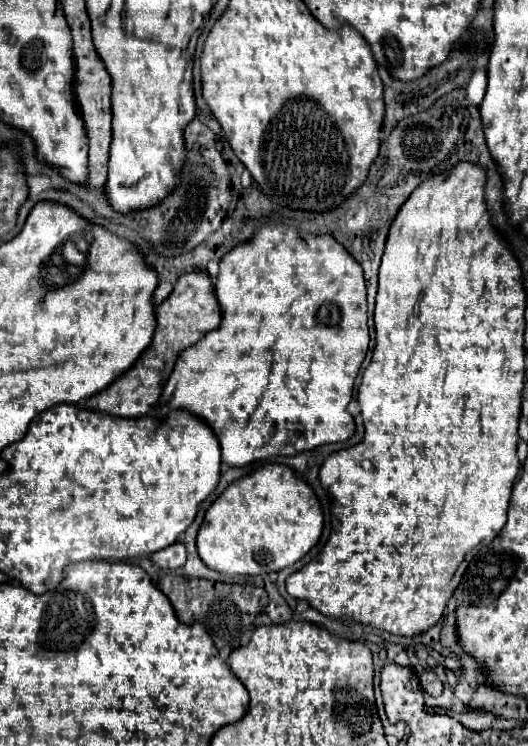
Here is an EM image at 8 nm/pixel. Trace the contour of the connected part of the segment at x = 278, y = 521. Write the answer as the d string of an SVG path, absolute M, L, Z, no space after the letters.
M264 464L248 476L234 480L206 510L204 522L198 530L196 546L204 564L212 570L230 576L256 576L278 572L294 562L298 562L310 548L316 546L324 528L324 514L314 490L300 480L292 468L284 464Z

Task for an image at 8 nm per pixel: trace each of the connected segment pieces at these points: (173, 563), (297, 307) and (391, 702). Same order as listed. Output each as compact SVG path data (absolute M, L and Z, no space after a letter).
M176 542L176 544L170 544L168 548L152 554L150 560L154 564L158 564L160 568L174 568L176 570L176 568L184 566L184 562L186 562L186 548L182 542Z
M268 224L262 230L258 230L248 242L238 244L222 258L220 272L214 282L214 290L216 290L216 298L222 308L222 322L216 330L208 332L200 342L186 348L178 356L178 362L166 382L166 390L162 392L162 398L158 402L158 410L160 408L168 408L168 410L184 408L184 410L200 416L202 420L206 420L206 424L214 430L214 434L220 442L222 460L228 466L246 466L250 462L264 460L268 456L292 456L292 454L312 450L322 444L348 440L354 434L354 420L348 412L348 404L352 400L356 376L358 376L360 366L368 352L370 336L368 336L368 324L366 324L364 272L362 272L362 266L346 252L346 248L342 248L342 244L338 244L338 240L334 240L334 236L328 236L328 234L326 236L308 234L302 238L298 234L286 236L284 226Z
M386 664L380 674L384 712L390 722L416 724L424 718L424 696L412 668Z

